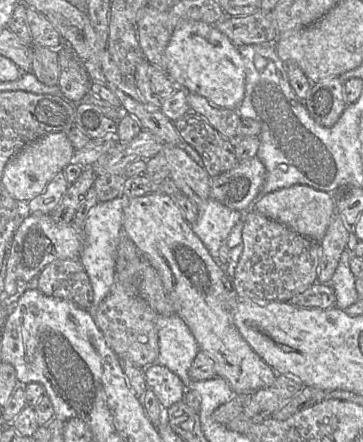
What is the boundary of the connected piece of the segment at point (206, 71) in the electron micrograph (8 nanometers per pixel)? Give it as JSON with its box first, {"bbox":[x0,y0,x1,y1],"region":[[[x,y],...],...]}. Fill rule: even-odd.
{"bbox":[166,21,245,110],"region":[[[200,21],[179,24],[166,47],[167,74],[187,92],[206,98],[213,105],[237,110],[245,97],[245,63],[239,47],[214,25]]]}

